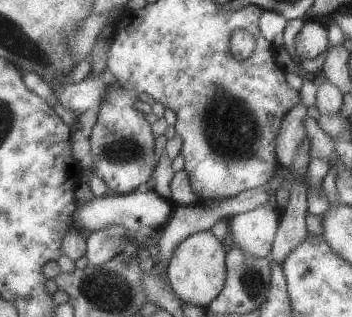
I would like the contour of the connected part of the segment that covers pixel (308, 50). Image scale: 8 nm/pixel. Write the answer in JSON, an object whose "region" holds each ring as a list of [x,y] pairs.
{"region":[[[306,20],[300,32],[296,35],[297,56],[302,60],[314,59],[328,48],[328,28],[320,22]]]}

